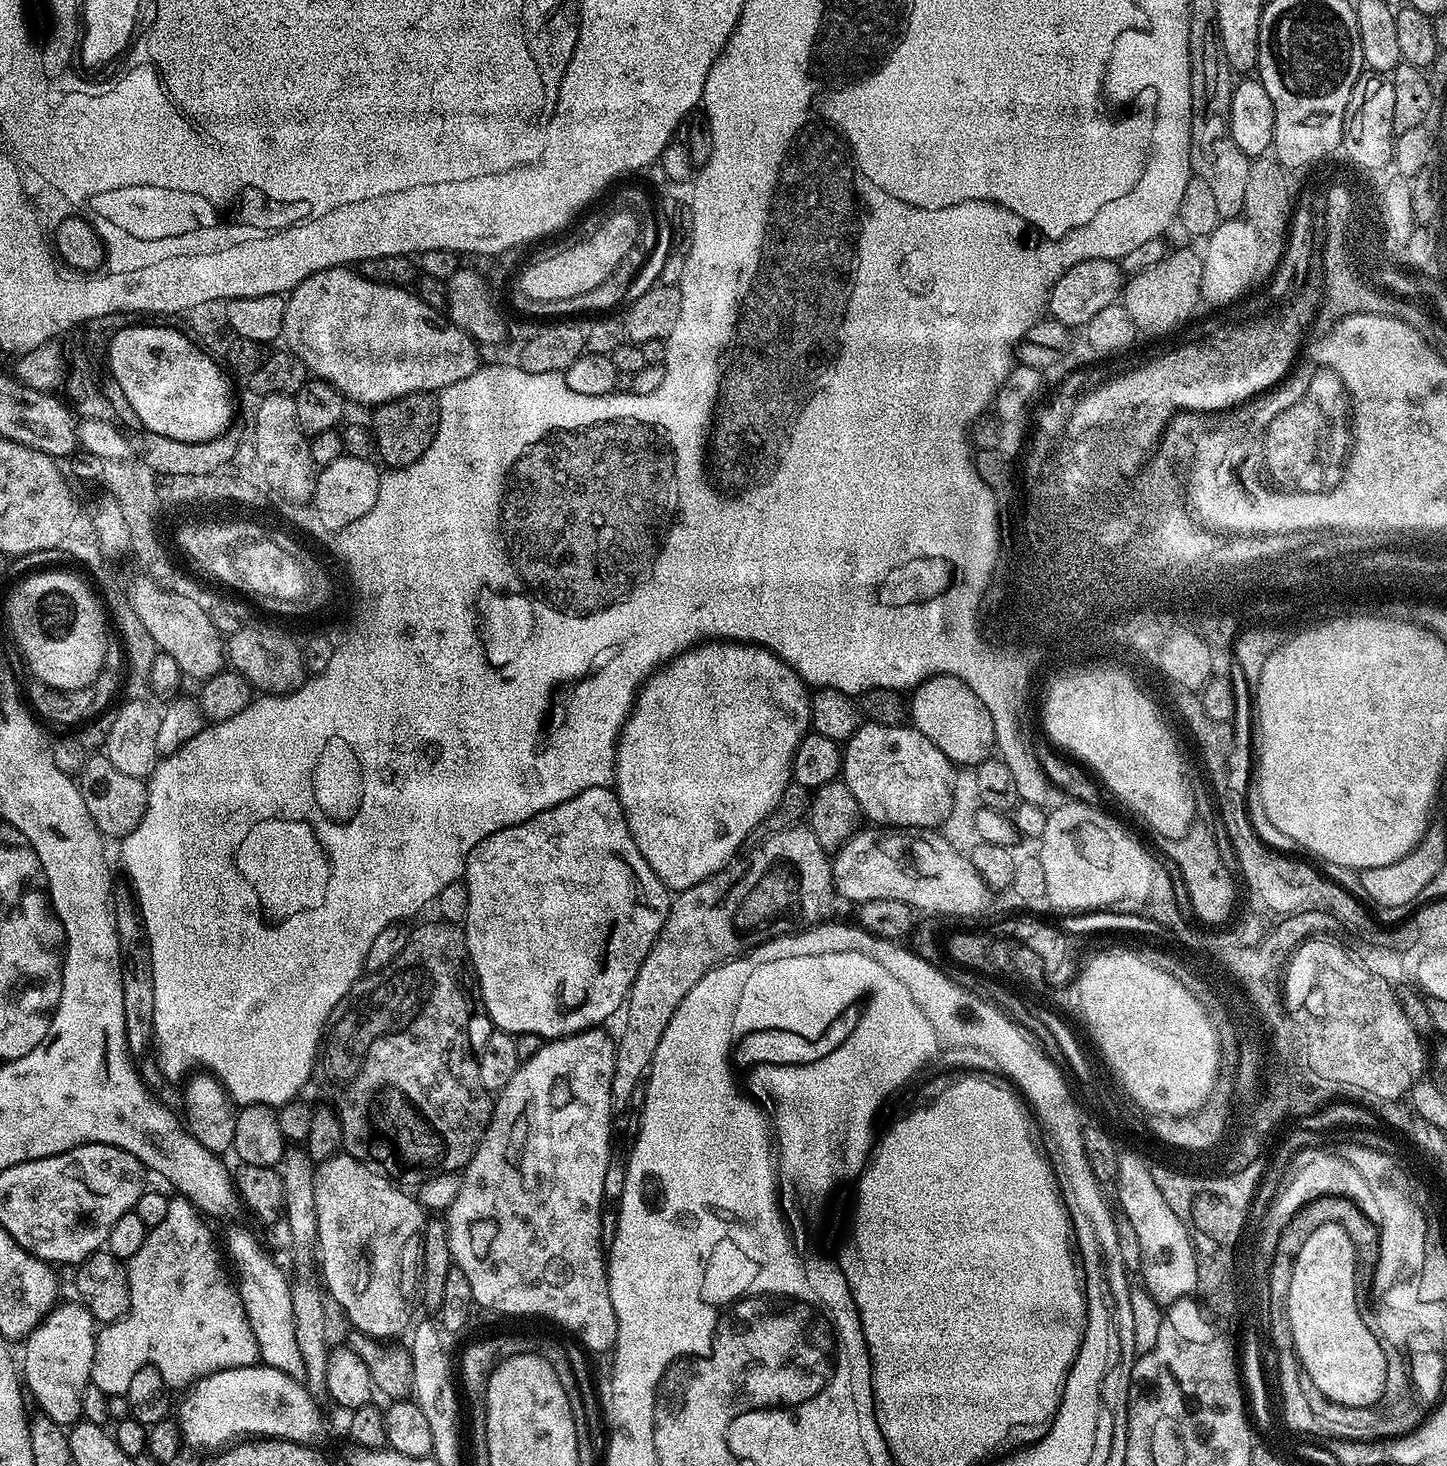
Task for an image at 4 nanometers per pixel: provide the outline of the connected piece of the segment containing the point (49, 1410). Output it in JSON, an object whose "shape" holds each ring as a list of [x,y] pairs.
{"shape":[[[63,1304],[57,1305],[25,1339],[24,1364],[22,1360],[20,1370],[23,1383],[32,1390],[39,1411],[54,1422],[71,1426],[83,1415],[81,1398],[91,1381],[96,1321],[82,1304]]]}

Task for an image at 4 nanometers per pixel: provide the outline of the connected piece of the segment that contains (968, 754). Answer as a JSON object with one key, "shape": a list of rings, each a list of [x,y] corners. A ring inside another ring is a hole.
{"shape":[[[931,676],[916,685],[911,696],[911,727],[926,734],[926,738],[930,738],[930,742],[934,742],[934,746],[938,746],[953,765],[975,766],[993,755],[996,746],[994,720],[986,710],[986,702],[982,702],[966,682],[953,676]]]}

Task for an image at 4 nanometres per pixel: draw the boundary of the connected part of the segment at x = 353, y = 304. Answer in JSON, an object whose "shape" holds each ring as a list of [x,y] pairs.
{"shape":[[[348,266],[327,268],[318,274],[310,274],[299,286],[287,293],[286,301],[282,340],[288,343],[286,345],[287,351],[296,356],[315,379],[333,384],[341,396],[347,398],[351,403],[353,400],[356,404],[379,406],[388,404],[390,401],[397,400],[403,396],[409,396],[415,392],[436,394],[443,389],[454,386],[454,382],[462,382],[462,378],[470,378],[470,374],[474,374],[476,369],[481,367],[482,364],[479,354],[476,353],[476,349],[478,349],[477,342],[445,319],[437,309],[426,306],[426,302],[422,302],[415,291],[408,288],[395,288],[393,284],[379,284],[373,280],[368,280],[366,277],[360,275],[359,271],[353,270]]]}

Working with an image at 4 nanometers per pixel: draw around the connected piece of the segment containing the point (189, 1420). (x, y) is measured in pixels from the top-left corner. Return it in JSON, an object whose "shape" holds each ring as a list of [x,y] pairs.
{"shape":[[[260,1362],[203,1376],[188,1394],[180,1404],[178,1415],[180,1435],[185,1445],[197,1444],[200,1448],[220,1450],[237,1438],[248,1437],[275,1438],[312,1446],[324,1428],[321,1405],[303,1383]]]}

